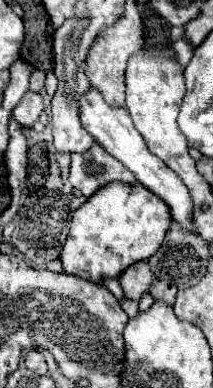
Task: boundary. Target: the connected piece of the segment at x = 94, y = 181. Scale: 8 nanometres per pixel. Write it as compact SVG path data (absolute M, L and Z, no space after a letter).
M95 143L87 153L71 155L69 181L85 197L91 197L103 185L113 183L113 181L133 185L135 177L127 167L123 167L115 157L105 153L103 147Z

